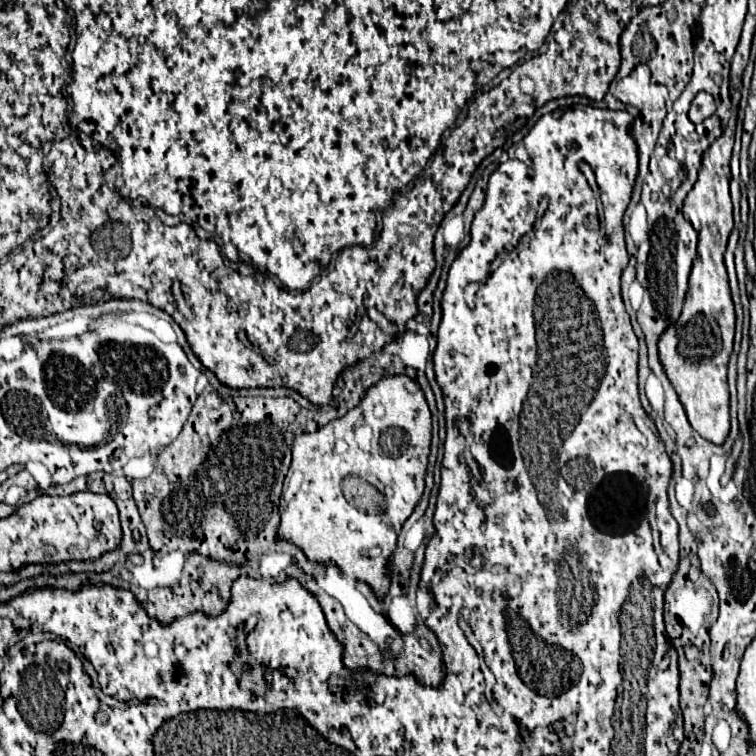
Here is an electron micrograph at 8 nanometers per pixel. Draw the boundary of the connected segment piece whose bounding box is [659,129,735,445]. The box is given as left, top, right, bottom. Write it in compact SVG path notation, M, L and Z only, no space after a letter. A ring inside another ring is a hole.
M725 131L703 155L699 177L683 201L683 215L699 233L699 253L689 275L689 291L683 313L675 325L659 339L659 357L669 381L673 383L689 423L707 441L723 445L729 435L729 391L727 391L727 361L733 351L735 311L729 291L724 252L729 231L733 227L733 209L729 195L729 159L733 149L733 131ZM677 355L683 363L677 363Z

